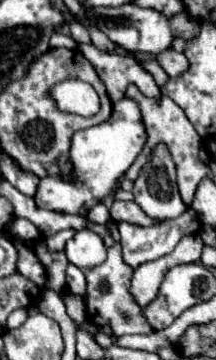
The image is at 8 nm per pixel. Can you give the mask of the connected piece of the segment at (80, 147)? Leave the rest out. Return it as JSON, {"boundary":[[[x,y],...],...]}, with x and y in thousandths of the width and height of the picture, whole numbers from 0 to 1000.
{"boundary":[[[569,269],[523,292],[523,319],[486,342],[356,364],[338,375],[329,453],[356,508],[301,508],[292,497],[255,497],[255,492],[190,497],[181,531],[162,542],[171,575],[236,581],[264,592],[319,592],[319,597],[403,597],[421,575],[440,575],[449,564],[486,558],[505,542],[532,536],[551,497],[644,436],[671,392],[681,392],[681,364],[644,286],[597,269]]]}

